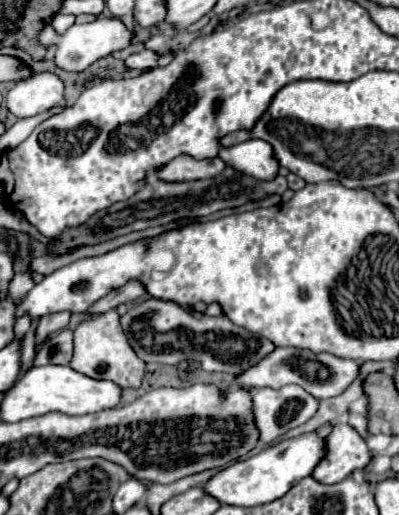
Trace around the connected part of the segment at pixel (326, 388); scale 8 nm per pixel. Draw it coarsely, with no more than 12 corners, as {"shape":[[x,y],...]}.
{"shape":[[277,347],[231,385],[301,385],[317,399],[341,395],[361,363]]}

